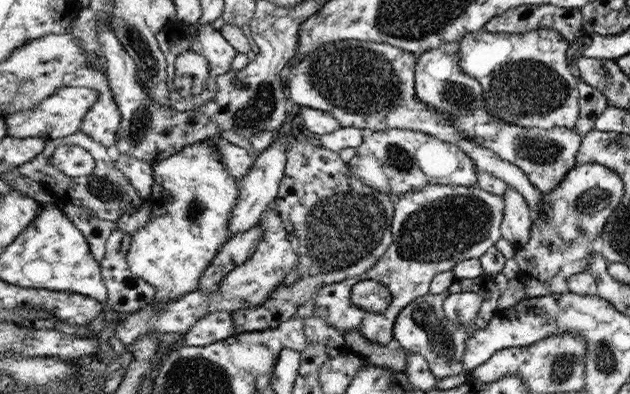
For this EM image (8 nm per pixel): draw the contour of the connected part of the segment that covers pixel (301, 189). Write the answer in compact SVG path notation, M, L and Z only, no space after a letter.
M292 139L287 145L286 167L273 206L282 214L282 222L289 232L290 243L301 260L297 266L301 277L292 285L279 285L265 303L233 312L238 333L276 329L287 319L293 318L296 308L312 301L323 287L361 277L374 267L393 241L391 223L395 205L396 198L363 184L362 180L351 172L350 165L343 161L338 151L324 148L321 144L311 144L307 139Z

